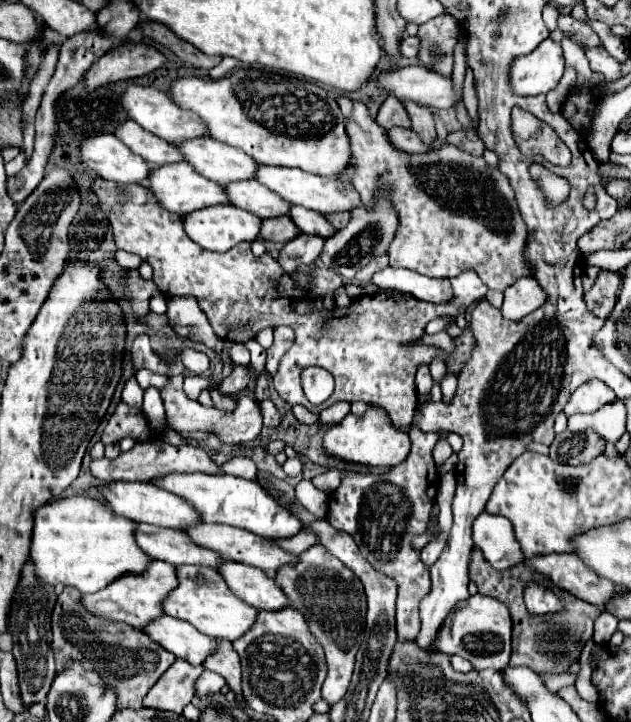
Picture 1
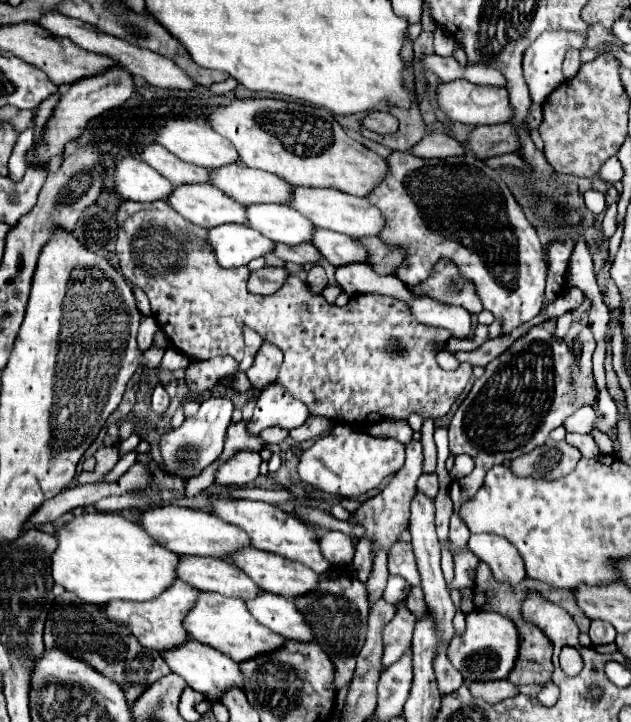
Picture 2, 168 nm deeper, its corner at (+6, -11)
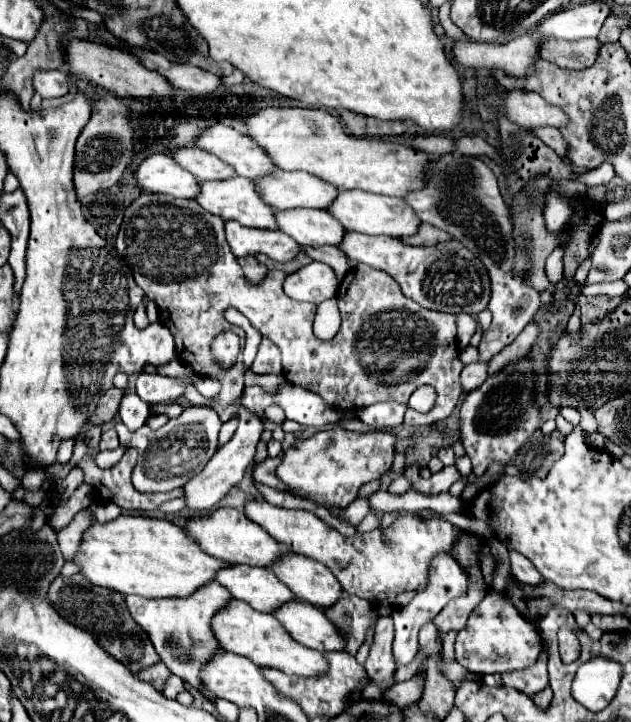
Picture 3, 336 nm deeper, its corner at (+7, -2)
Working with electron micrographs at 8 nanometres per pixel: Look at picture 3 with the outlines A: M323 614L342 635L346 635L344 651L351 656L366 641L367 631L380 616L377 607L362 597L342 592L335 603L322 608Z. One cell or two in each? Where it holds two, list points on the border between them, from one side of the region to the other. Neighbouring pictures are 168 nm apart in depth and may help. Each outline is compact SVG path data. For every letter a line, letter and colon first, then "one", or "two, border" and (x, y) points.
A: one

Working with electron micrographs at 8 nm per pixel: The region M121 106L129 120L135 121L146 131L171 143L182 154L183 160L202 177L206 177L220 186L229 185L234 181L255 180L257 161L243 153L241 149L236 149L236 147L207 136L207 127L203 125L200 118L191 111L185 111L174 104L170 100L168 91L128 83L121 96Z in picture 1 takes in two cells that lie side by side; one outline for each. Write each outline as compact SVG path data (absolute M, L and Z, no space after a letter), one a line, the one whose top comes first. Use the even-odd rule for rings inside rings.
M127 84L121 96L121 106L129 120L135 121L140 127L168 143L176 143L185 139L207 136L206 126L191 111L185 111L170 100L168 91L158 90L151 86Z
M210 136L194 137L171 143L196 173L225 186L234 181L255 180L257 161Z

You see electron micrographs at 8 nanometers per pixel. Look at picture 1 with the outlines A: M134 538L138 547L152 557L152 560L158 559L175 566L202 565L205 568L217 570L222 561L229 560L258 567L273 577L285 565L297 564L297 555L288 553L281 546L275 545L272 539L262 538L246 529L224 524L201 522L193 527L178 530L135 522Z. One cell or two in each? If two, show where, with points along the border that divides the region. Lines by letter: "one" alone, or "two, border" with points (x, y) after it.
A: two, border (182, 531), (199, 545), (212, 549), (225, 559)

